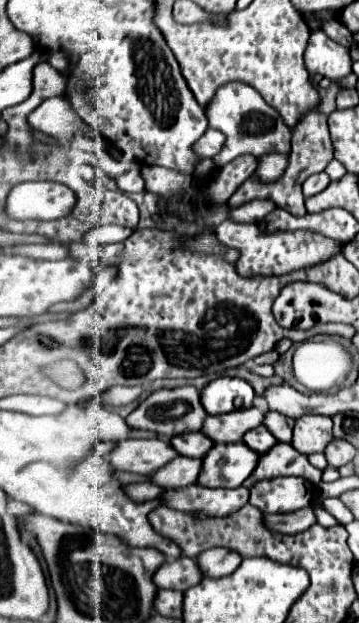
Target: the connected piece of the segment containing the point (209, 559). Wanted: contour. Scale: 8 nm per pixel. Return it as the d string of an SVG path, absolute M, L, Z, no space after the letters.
M215 547L215 549L203 551L197 557L197 563L203 569L205 577L225 577L225 575L233 573L241 565L241 561L243 561L243 557L237 551L225 549L225 547Z

